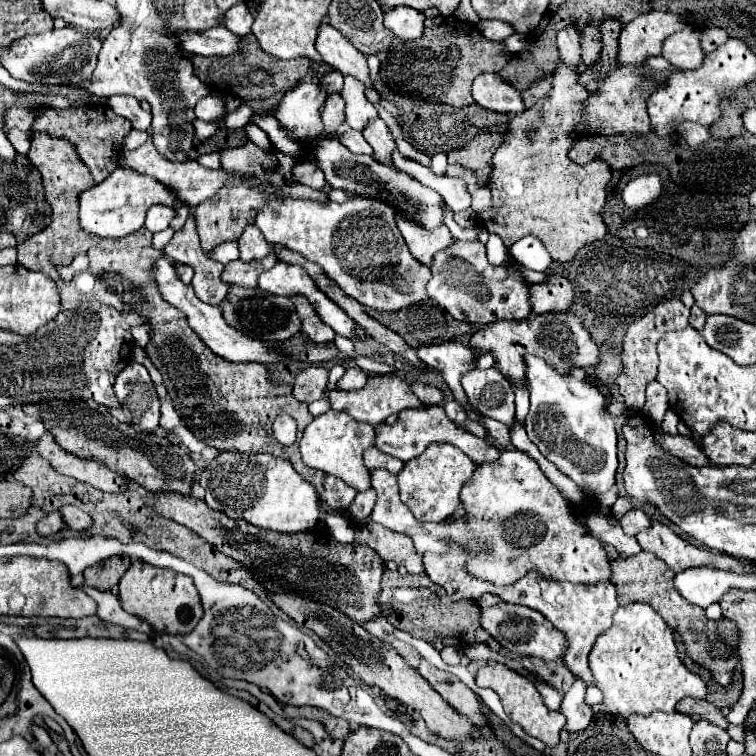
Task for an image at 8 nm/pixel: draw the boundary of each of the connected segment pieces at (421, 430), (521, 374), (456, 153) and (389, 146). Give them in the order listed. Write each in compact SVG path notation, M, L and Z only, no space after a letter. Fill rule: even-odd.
M425 405L425 407L417 407L417 409L405 409L399 413L397 421L393 425L379 425L375 427L375 433L377 433L377 449L391 455L391 457L397 457L401 459L403 463L407 463L409 459L421 455L429 443L451 443L455 447L459 447L467 457L473 459L473 463L477 465L483 465L483 463L489 463L489 461L497 461L497 457L501 457L501 449L497 449L495 445L491 445L489 441L485 439L479 439L477 435L465 431L461 425L453 423L441 405Z
M543 313L531 315L525 321L491 321L471 335L469 345L493 355L495 367L505 379L517 387L527 389L525 385L525 355L537 355L545 363L553 365L559 373L571 373L575 367L595 367L599 363L599 347L593 341L591 333L583 325L583 319L573 313Z
M493 133L483 135L481 139L473 137L465 147L453 149L447 153L449 163L461 163L463 167L471 169L479 181L479 185L487 185L491 175L491 159L497 147L493 147Z
M375 119L363 129L363 137L373 147L373 157L387 157L389 167L395 169L395 165L391 161L391 153L397 149L397 145L395 145L387 125L381 119Z

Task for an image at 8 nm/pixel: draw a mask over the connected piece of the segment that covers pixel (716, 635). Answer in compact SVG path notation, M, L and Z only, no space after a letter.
M639 553L627 559L615 559L611 563L613 567L613 575L611 581L617 587L617 601L619 605L629 605L629 603L647 603L651 605L681 637L685 643L685 649L689 653L689 657L707 667L713 675L713 679L721 685L729 685L731 683L731 675L733 669L737 667L737 653L735 653L735 629L733 623L727 619L719 619L719 621L711 621L707 619L705 611L701 607L689 605L673 587L673 571L667 569L667 565L657 559L653 553Z

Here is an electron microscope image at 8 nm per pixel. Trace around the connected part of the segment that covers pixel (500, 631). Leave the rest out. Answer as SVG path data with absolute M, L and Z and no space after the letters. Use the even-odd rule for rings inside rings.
M503 603L503 605L481 609L481 627L489 631L493 639L497 639L499 645L513 655L539 657L543 661L563 661L565 649L569 645L565 633L555 629L553 623L547 621L539 611L533 611L531 607L525 607L525 605Z

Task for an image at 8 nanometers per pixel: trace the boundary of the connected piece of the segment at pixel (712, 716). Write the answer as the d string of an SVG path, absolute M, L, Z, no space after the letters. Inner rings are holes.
M685 697L685 699L681 699L677 703L675 709L681 711L681 713L685 713L685 715L689 715L689 717L693 717L693 721L697 721L697 719L703 717L709 723L719 725L721 729L727 729L727 719L723 717L723 713L715 705L711 705L709 701L705 701L705 699L693 699L693 697L687 699Z

